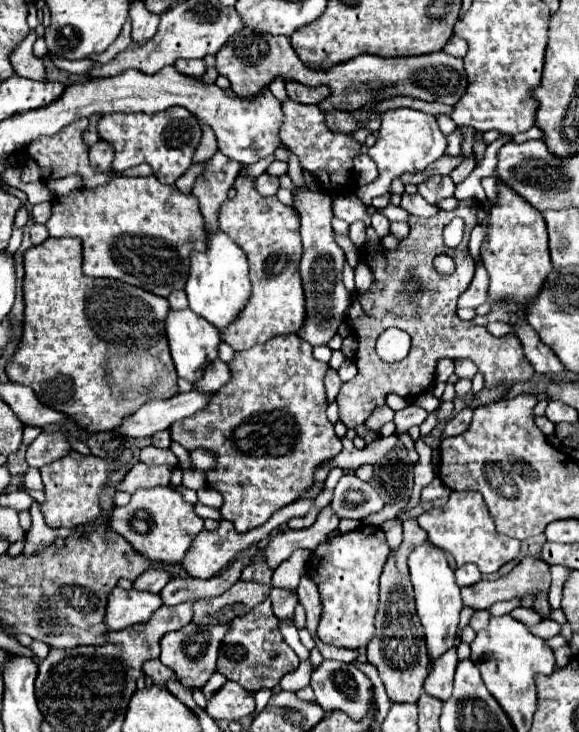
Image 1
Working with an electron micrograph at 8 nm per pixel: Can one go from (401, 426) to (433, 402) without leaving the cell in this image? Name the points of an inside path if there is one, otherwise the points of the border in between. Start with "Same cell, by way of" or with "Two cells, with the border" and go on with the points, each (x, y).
Two cells, with the border (414, 401), (418, 406), (421, 406), (422, 408), (424, 408), (424, 410), (427, 410), (429, 413)

